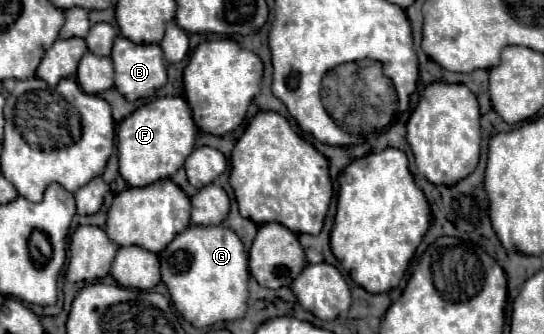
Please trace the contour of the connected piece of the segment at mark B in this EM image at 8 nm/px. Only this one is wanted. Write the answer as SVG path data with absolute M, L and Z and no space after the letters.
M117 37L115 45L113 45L111 59L115 63L115 89L125 99L135 101L139 97L149 97L167 83L165 59L163 59L163 51L157 43L137 45L137 43L131 43L127 37Z

